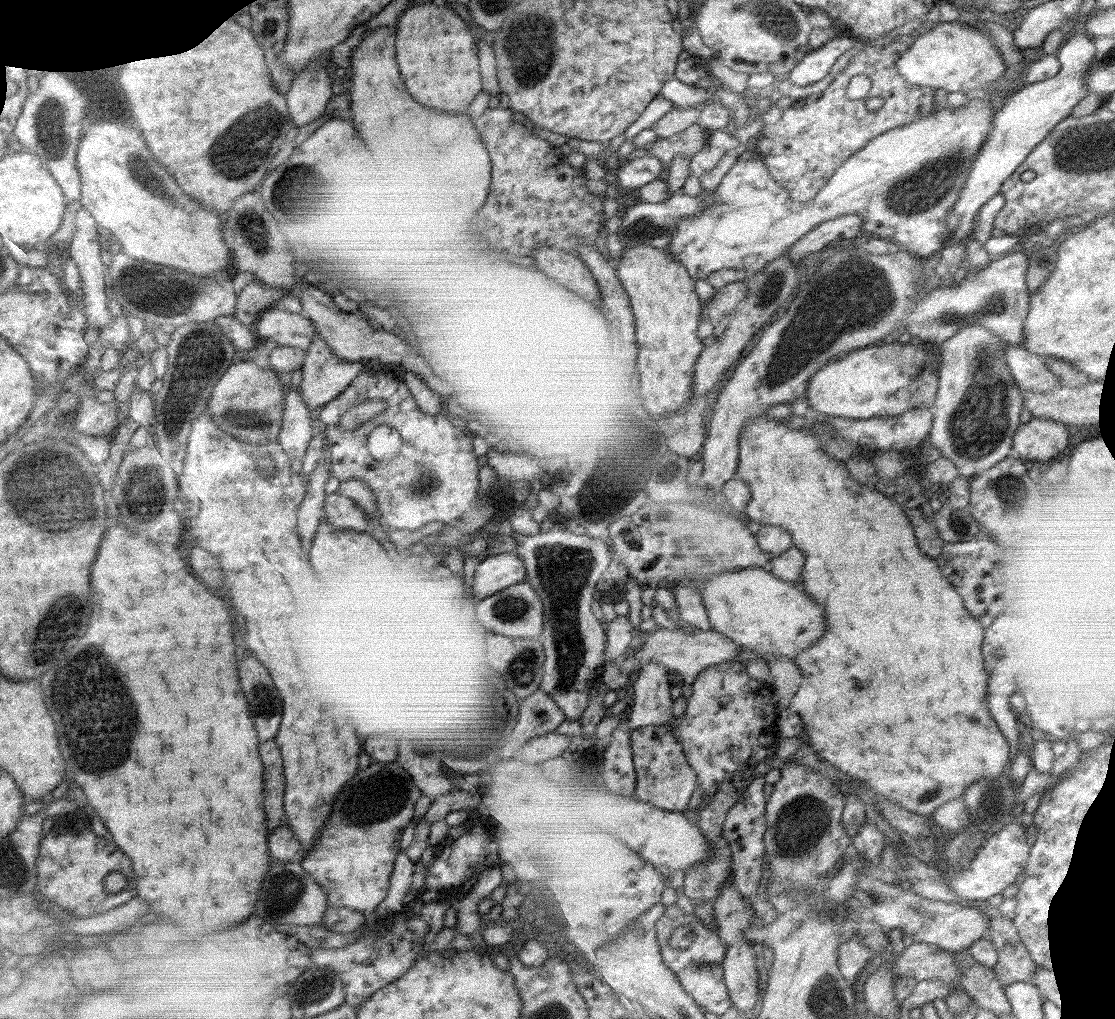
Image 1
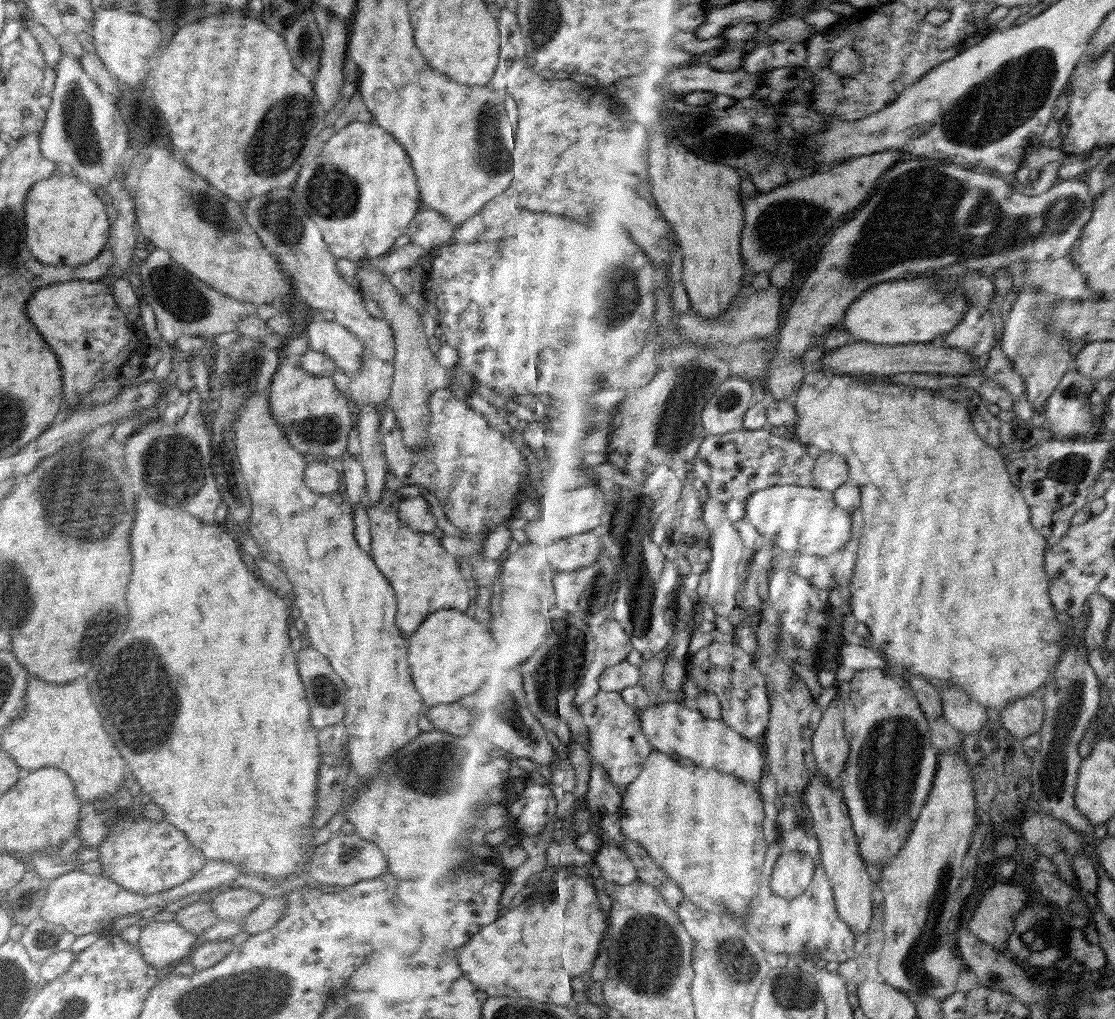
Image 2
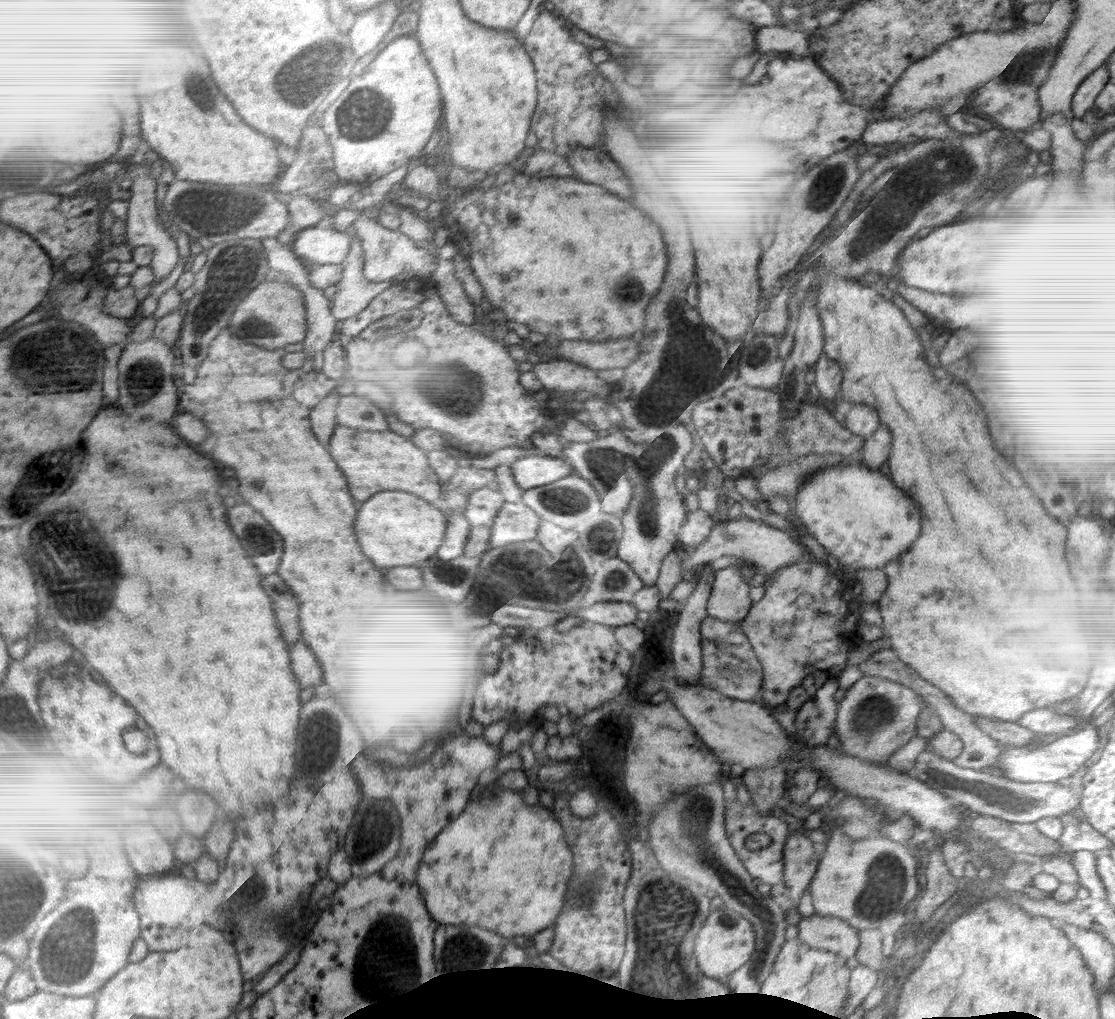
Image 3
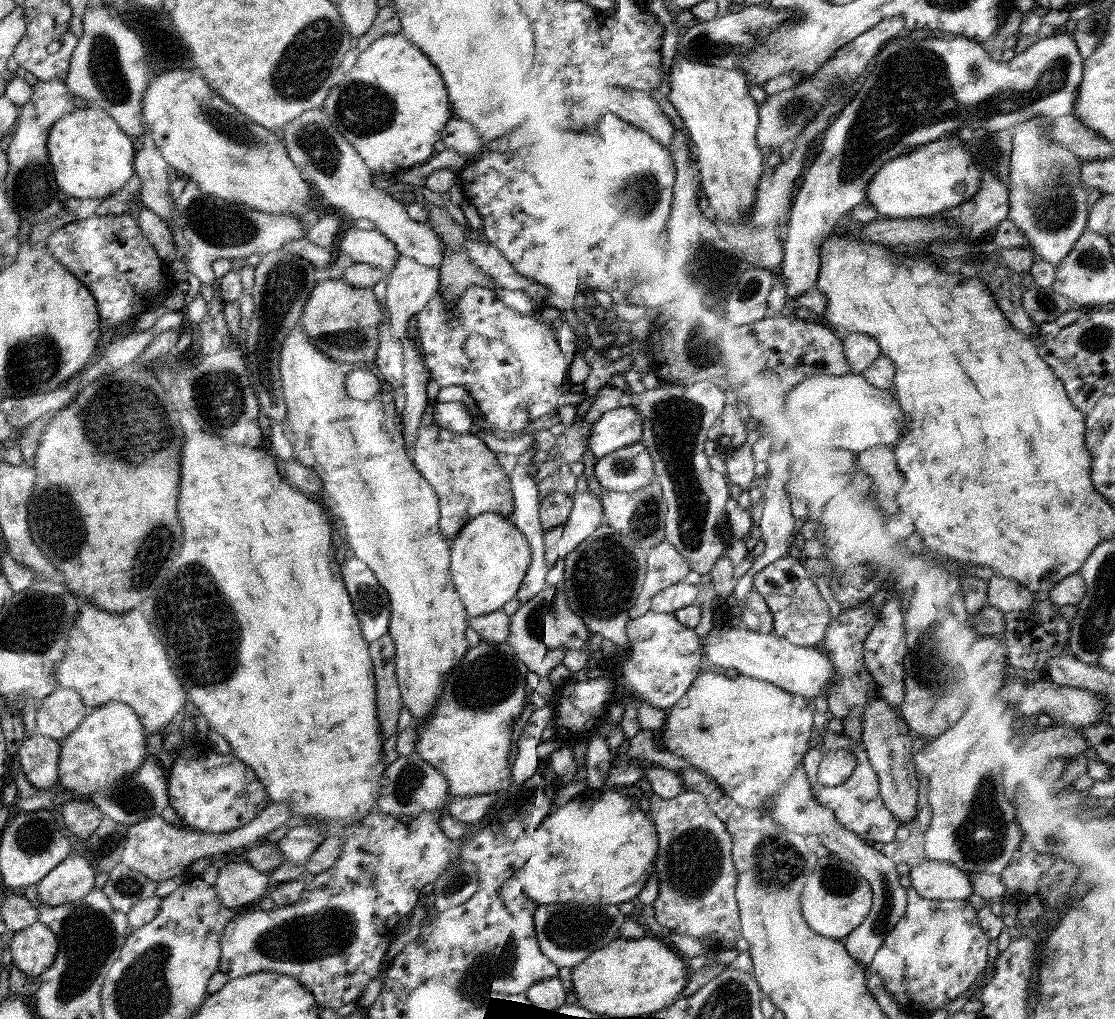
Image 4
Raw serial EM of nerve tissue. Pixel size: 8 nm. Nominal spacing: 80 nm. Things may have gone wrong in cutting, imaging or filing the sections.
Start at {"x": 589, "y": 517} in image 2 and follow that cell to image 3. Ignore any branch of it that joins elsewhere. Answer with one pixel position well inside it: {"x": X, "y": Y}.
{"x": 537, "y": 469}

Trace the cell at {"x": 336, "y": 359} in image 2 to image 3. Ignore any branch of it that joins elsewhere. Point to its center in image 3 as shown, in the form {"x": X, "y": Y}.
{"x": 321, "y": 245}

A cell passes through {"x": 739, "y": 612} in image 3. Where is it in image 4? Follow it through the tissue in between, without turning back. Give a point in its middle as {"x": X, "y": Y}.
{"x": 777, "y": 524}

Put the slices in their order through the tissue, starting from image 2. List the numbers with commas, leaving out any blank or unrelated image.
2, 4, 1, 3

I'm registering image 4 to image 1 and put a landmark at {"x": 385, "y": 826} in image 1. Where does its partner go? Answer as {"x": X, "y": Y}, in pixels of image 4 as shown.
{"x": 504, "y": 705}

